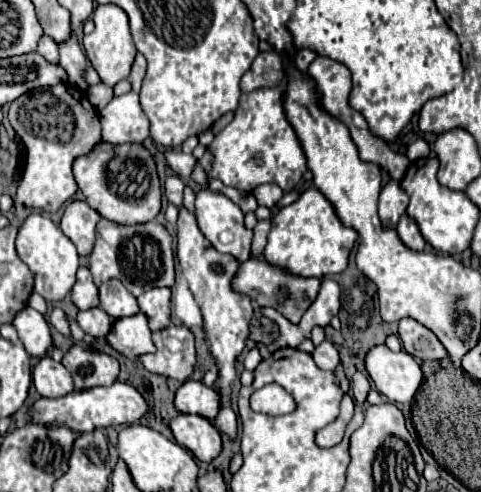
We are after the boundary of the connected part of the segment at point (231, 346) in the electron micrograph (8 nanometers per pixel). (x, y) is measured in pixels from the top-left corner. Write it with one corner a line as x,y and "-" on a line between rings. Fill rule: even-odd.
184,205
180,207
180,215
178,215
178,223
176,223
176,239
178,239
178,261
182,267
182,275
188,281
188,287
196,299
196,303
202,309
204,315
204,329
208,331
208,343
210,343
210,351
218,361
220,373
218,373
218,391
222,395
222,407
218,417
214,419
214,425
224,431
226,435
230,435
230,439
234,439
236,435
236,413
230,409
228,403
228,395
230,395
230,383
236,377
234,371
234,361
236,357
242,353
246,339
250,337
250,319
252,319
252,301
246,295
238,295
232,291
230,287
230,279
234,277
236,269
238,269
238,261
230,255
222,255
218,253
210,241
206,241
206,237
200,233
198,225
196,225
196,217
194,213
190,213

